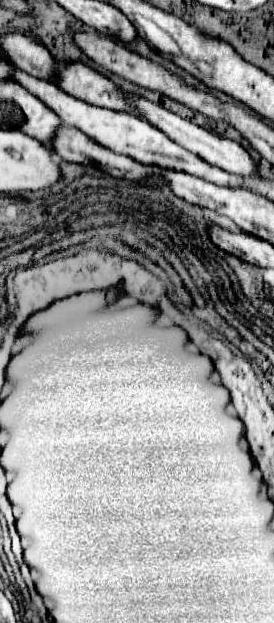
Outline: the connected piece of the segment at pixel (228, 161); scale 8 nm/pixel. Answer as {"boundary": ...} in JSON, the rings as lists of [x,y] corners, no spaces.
{"boundary":[[[131,95],[129,99],[131,99],[133,107],[139,111],[141,119],[149,121],[151,125],[155,125],[157,129],[161,129],[163,133],[167,133],[171,139],[175,139],[175,141],[177,141],[179,145],[183,145],[185,149],[189,149],[189,151],[197,153],[199,157],[203,157],[207,163],[217,165],[217,167],[221,167],[221,169],[225,169],[225,171],[229,171],[229,173],[241,173],[241,175],[245,175],[245,173],[257,173],[255,163],[251,161],[249,153],[247,153],[239,143],[229,141],[229,139],[225,139],[225,137],[219,137],[219,135],[215,135],[215,133],[211,133],[211,131],[207,131],[207,129],[203,129],[203,127],[199,127],[199,125],[193,125],[191,121],[185,121],[185,119],[181,119],[179,115],[175,115],[175,113],[163,109],[161,105],[155,105],[155,103],[151,103],[151,101],[139,97],[139,95]]]}

